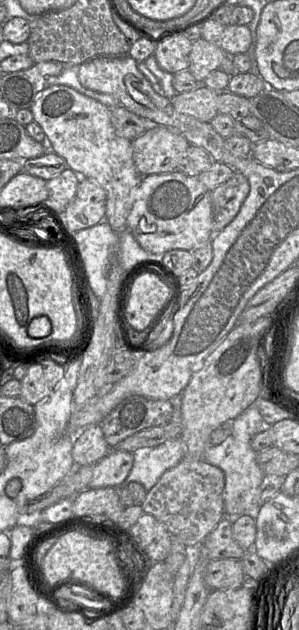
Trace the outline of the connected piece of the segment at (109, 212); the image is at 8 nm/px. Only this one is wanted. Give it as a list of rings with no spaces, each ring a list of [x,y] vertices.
[[[48,85],[37,96],[30,107],[35,121],[44,131],[48,149],[62,157],[68,168],[81,178],[93,180],[106,192],[105,221],[116,232],[127,230],[127,217],[134,195],[143,176],[138,172],[132,150],[132,141],[119,137],[111,123],[111,109],[65,85]]]

